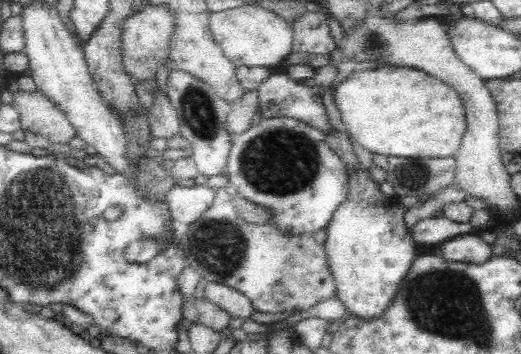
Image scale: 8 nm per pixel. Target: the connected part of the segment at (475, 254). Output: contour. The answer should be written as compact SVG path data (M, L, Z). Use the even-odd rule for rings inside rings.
M479 233L467 234L441 245L441 254L449 260L466 261L473 265L483 265L495 256L492 245Z

